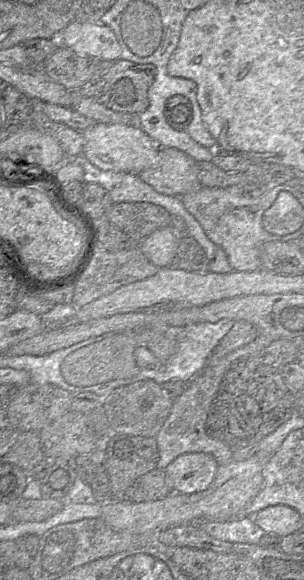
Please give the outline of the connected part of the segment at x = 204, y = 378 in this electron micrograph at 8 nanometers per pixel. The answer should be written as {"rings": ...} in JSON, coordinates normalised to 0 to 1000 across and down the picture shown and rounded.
{"rings":[[[852,578],[822,591],[757,607],[714,624],[684,626],[622,659],[618,669],[572,690],[553,721],[510,753],[523,778],[520,809],[543,809],[592,784],[635,779],[694,783],[720,800],[740,800],[763,793],[763,774],[727,759],[694,753],[678,741],[688,703],[750,636],[793,619],[849,614],[891,591],[888,583]]]}

